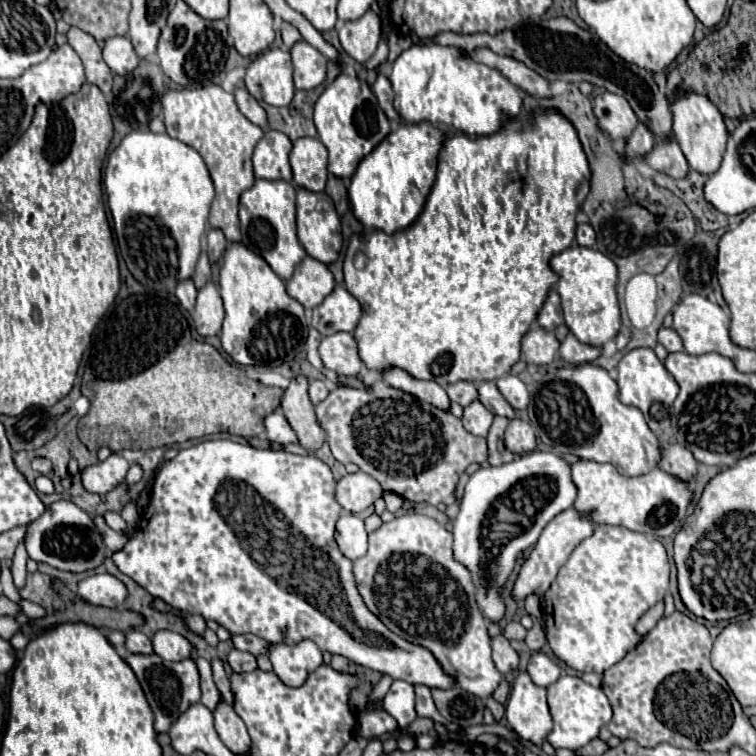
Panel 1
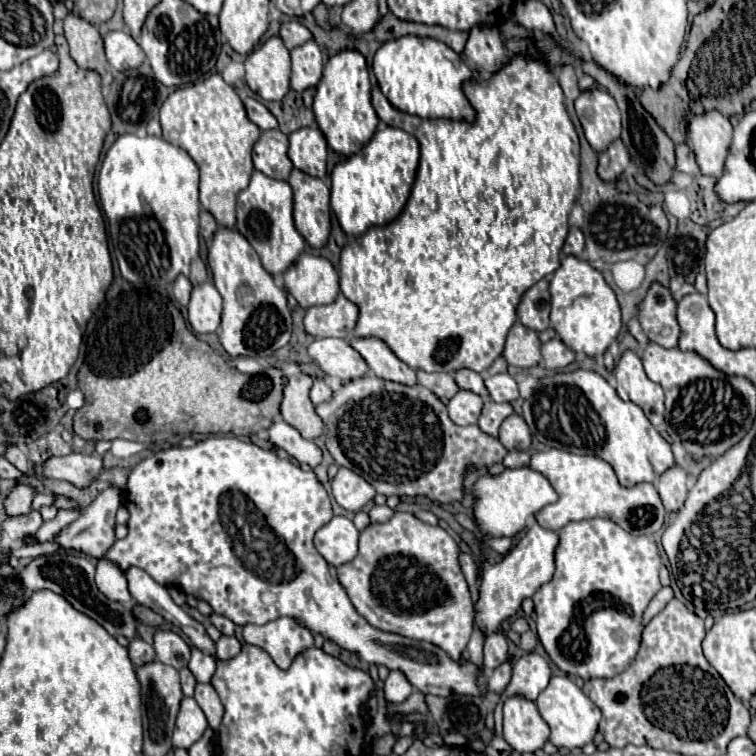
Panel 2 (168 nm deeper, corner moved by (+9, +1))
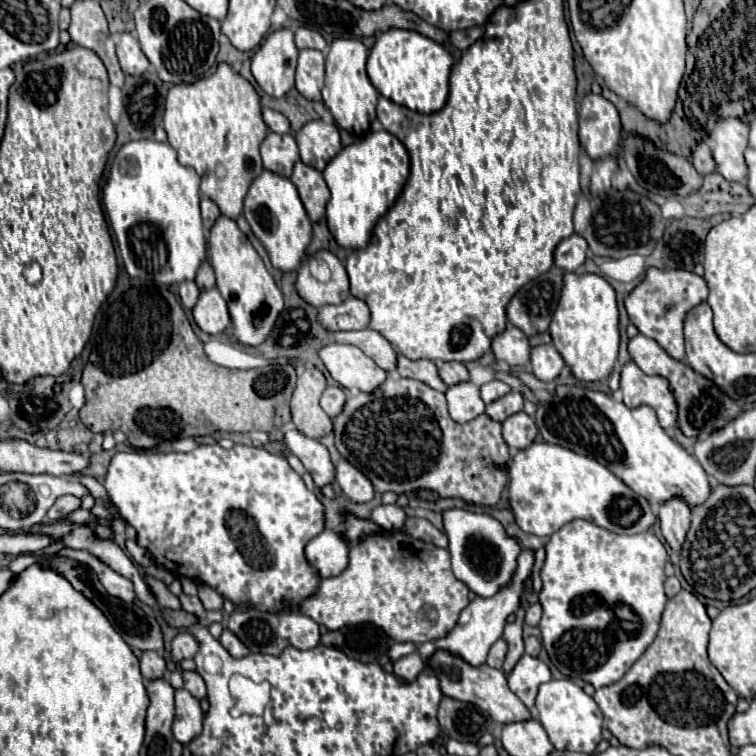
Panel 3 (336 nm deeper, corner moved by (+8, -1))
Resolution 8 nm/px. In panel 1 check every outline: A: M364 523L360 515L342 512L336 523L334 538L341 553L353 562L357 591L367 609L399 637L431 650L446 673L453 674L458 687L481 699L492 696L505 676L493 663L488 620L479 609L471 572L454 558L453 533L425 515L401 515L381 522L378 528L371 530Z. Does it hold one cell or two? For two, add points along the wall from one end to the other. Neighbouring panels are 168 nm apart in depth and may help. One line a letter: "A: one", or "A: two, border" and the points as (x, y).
A: two, border (369, 530), (367, 532), (367, 550), (353, 562)

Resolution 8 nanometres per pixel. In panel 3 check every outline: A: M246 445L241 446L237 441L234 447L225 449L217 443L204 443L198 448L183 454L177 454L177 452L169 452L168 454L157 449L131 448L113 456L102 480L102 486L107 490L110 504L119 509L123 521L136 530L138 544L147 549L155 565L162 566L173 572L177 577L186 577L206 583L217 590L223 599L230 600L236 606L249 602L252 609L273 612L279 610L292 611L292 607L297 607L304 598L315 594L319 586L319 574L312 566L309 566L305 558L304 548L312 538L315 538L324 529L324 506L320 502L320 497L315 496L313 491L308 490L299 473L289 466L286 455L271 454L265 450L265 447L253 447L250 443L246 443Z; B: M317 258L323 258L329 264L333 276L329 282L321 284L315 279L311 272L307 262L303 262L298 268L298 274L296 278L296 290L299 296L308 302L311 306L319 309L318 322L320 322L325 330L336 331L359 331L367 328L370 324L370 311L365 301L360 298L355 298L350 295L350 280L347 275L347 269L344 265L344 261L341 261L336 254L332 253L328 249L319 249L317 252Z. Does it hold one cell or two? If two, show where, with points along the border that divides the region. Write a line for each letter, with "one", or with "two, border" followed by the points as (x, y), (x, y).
A: one
B: two, border (350, 296), (339, 303), (326, 304), (319, 310)

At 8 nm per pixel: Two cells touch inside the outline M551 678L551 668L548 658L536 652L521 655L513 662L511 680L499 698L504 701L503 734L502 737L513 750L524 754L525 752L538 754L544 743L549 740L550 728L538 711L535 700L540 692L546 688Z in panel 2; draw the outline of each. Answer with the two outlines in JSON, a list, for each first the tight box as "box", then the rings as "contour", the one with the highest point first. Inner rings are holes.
[{"box":[499,651,551,701],"contour":[[[534,651],[524,653],[513,662],[510,683],[499,698],[505,699],[512,695],[520,695],[535,701],[540,692],[548,686],[550,678],[551,668],[548,658]]]},{"box":[502,695,550,754],"contour":[[[512,695],[503,699],[502,737],[513,750],[538,754],[549,740],[550,728],[538,711],[535,701]]]}]

